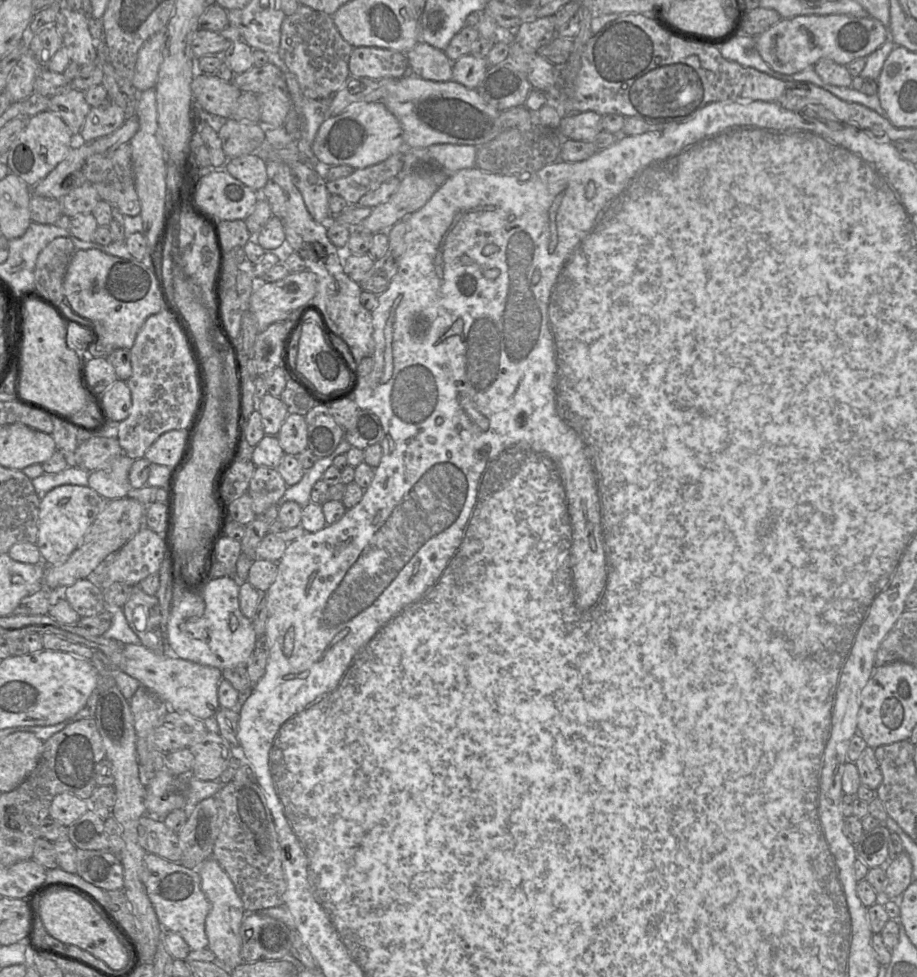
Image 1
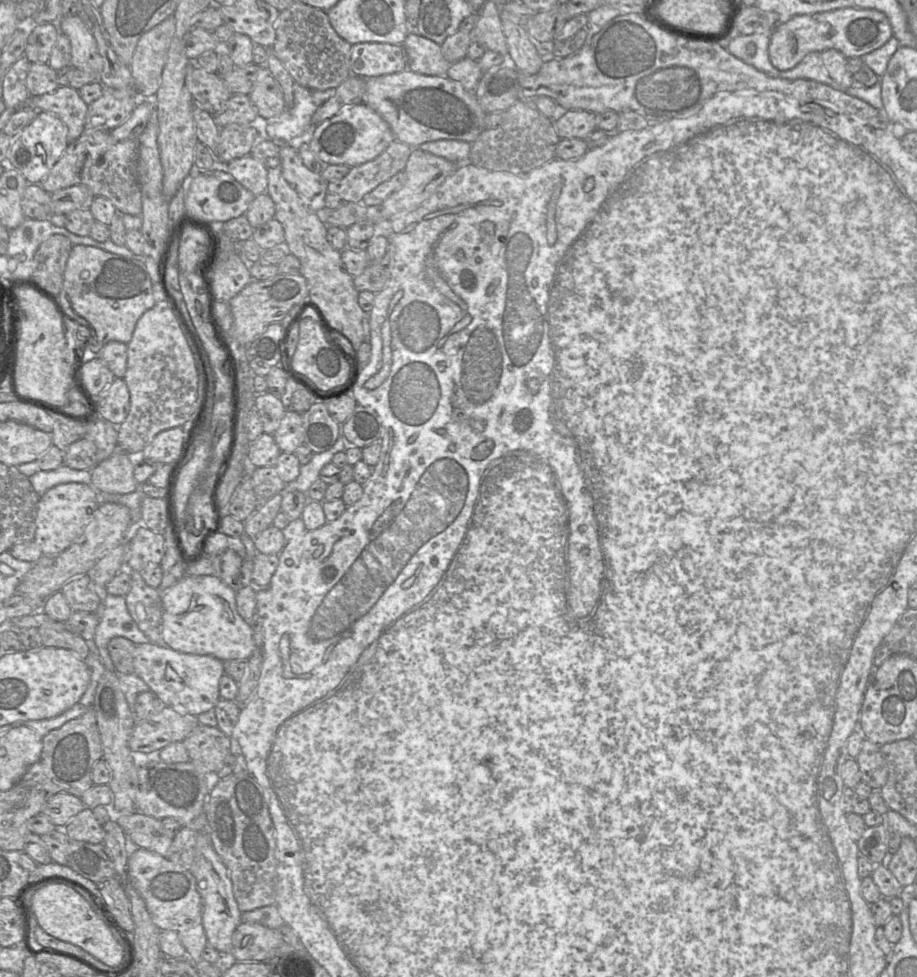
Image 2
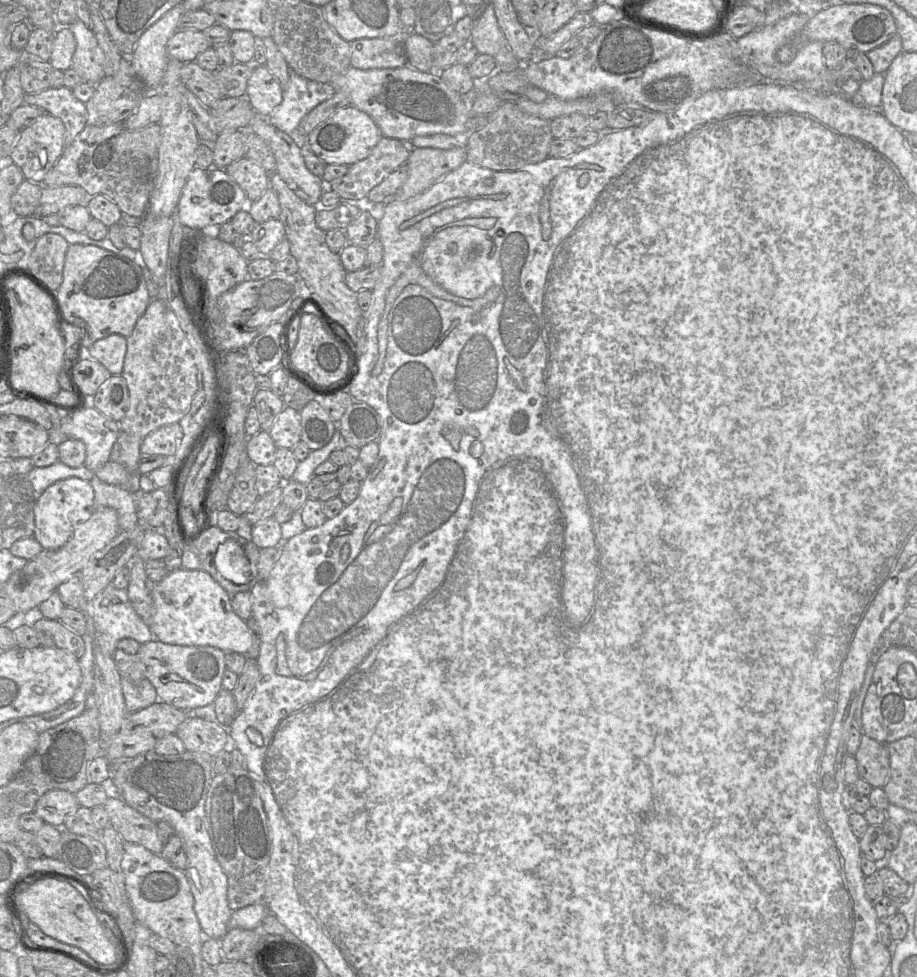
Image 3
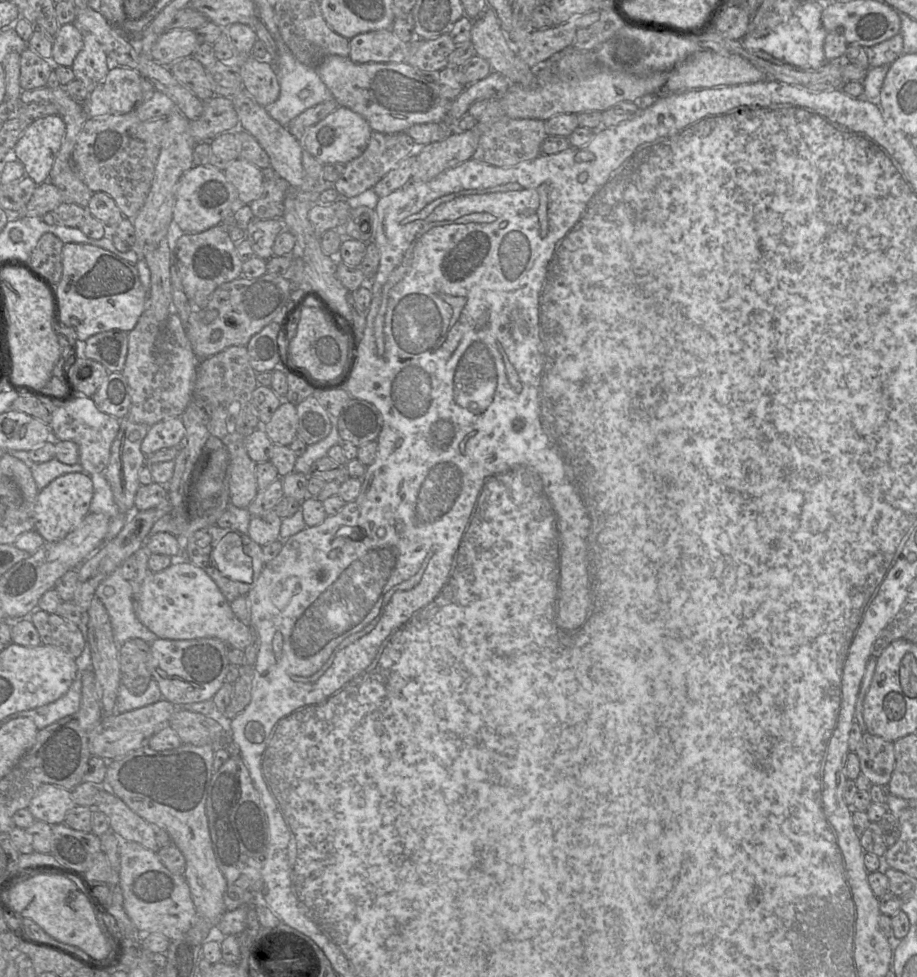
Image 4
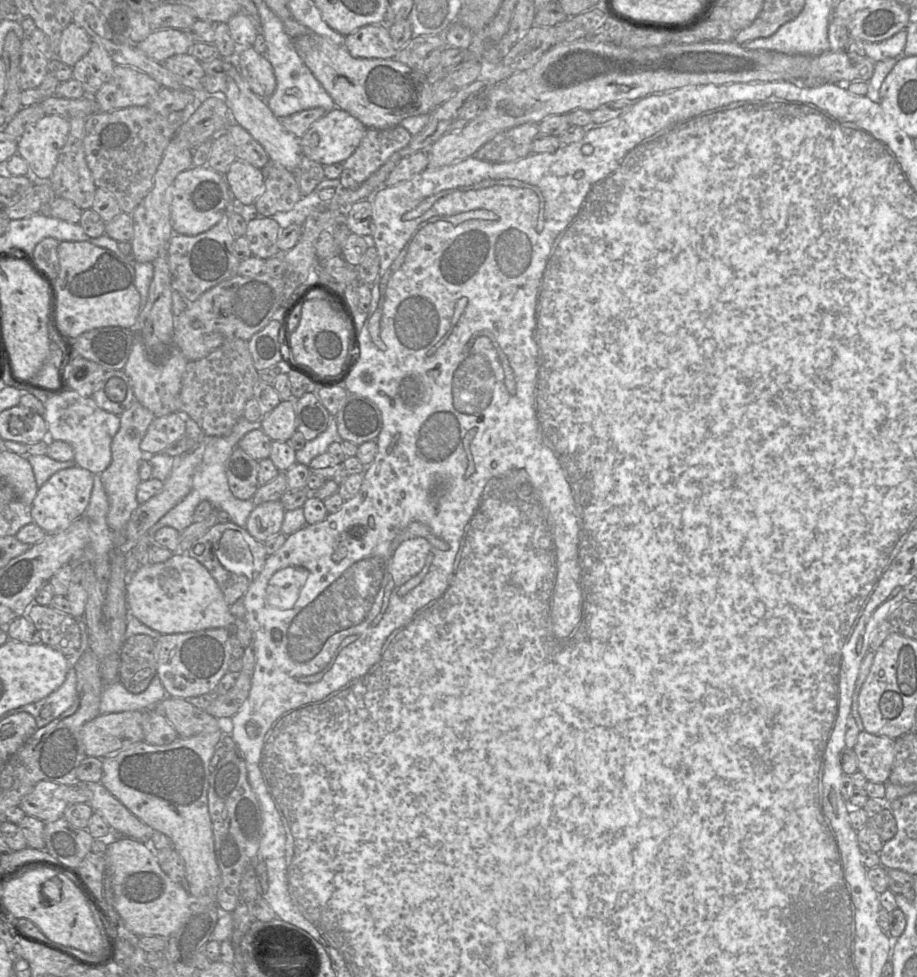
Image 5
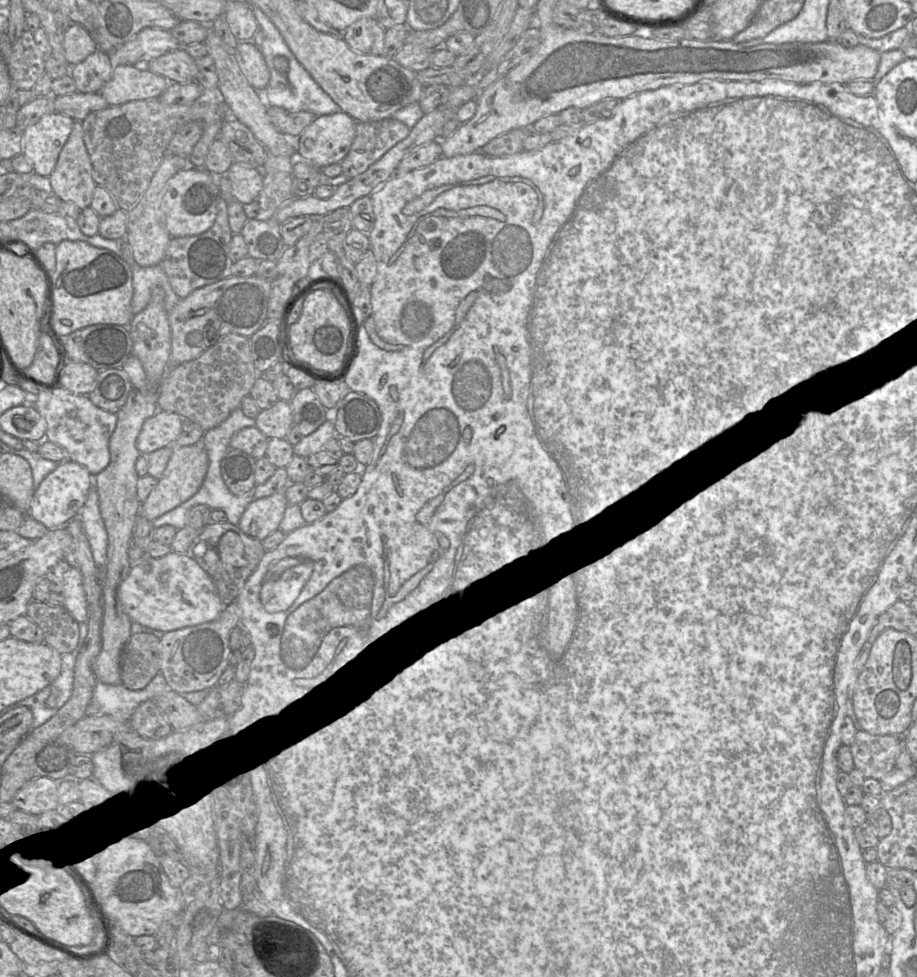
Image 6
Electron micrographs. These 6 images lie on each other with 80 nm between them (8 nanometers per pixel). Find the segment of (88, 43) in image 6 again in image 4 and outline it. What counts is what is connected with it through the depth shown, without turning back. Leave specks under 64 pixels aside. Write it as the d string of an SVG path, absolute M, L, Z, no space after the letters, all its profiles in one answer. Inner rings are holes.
M76 24L61 25L53 42L53 65L71 67L83 47L83 31Z

